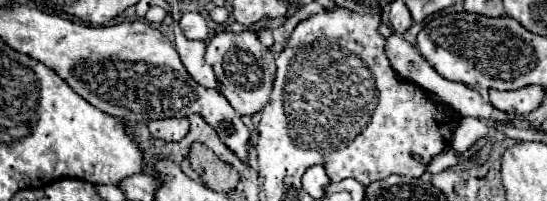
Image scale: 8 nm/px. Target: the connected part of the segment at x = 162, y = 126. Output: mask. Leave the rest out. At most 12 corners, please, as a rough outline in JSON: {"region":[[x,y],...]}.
{"region":[[187,118],[153,120],[151,136],[179,142],[189,132]]}

